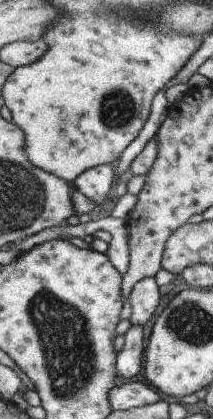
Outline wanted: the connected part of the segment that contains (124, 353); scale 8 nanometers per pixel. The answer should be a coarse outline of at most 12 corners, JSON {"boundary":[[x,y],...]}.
{"boundary":[[142,326],[125,334],[117,355],[118,373],[134,379],[142,373]]}

